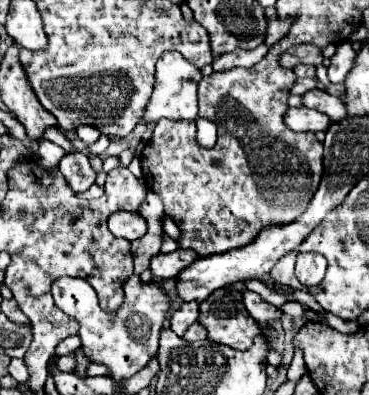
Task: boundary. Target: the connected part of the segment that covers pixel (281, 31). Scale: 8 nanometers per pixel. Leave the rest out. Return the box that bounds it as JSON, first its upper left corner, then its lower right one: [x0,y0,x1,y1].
[263,20,287,46]

